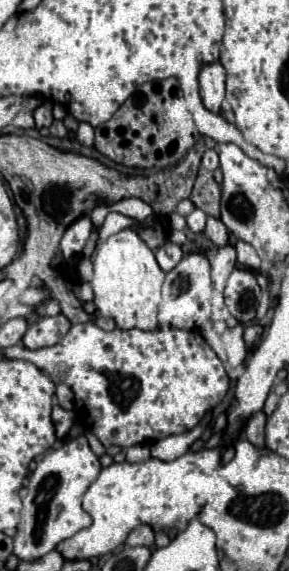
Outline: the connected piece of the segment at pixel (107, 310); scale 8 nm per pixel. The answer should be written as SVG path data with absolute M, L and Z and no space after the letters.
M123 230L109 236L97 250L93 266L93 302L101 316L113 318L117 322L117 328L121 330L155 330L159 326L157 314L161 304L161 284L165 272L161 272L153 252L133 230Z

